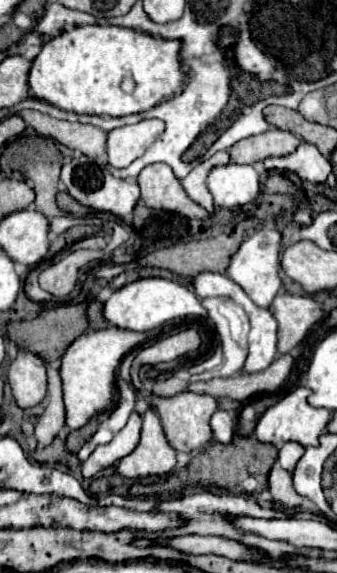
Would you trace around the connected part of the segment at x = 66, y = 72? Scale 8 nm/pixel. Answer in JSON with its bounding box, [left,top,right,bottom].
[29,26,187,116]

